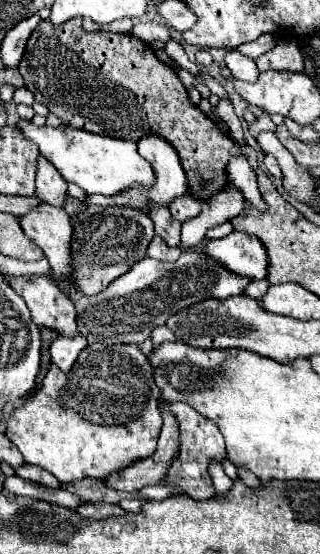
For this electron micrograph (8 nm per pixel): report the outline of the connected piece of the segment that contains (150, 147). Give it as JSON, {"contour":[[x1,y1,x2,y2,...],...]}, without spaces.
{"contour":[[149,134,149,136,143,136,139,140,139,154,153,166,153,172,155,172,155,184,151,188,127,188,127,192,119,192,115,196,103,196,103,195,88,195,83,202,79,203,76,214,82,212,85,208,91,205,97,205,102,207,107,206,129,206,129,208,135,208,135,210,147,210,151,208,153,204,159,204,159,206,169,206,177,196,183,196,187,194,187,178,185,178,185,172,183,172,183,166,179,162,179,156,175,152,175,148,163,140,161,136,155,136,155,134]]}

